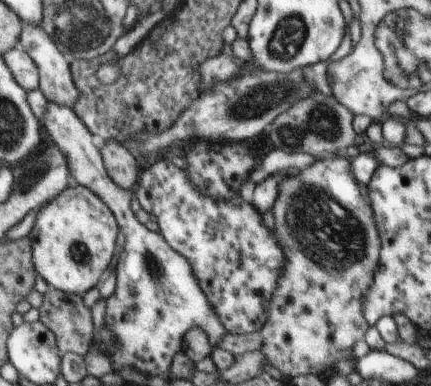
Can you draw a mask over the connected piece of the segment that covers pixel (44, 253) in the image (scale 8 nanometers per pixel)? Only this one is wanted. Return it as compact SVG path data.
M80 185L63 189L62 193L40 209L34 229L28 235L35 272L58 291L83 296L93 287L99 287L106 278L119 232L119 223L110 208L90 189Z

